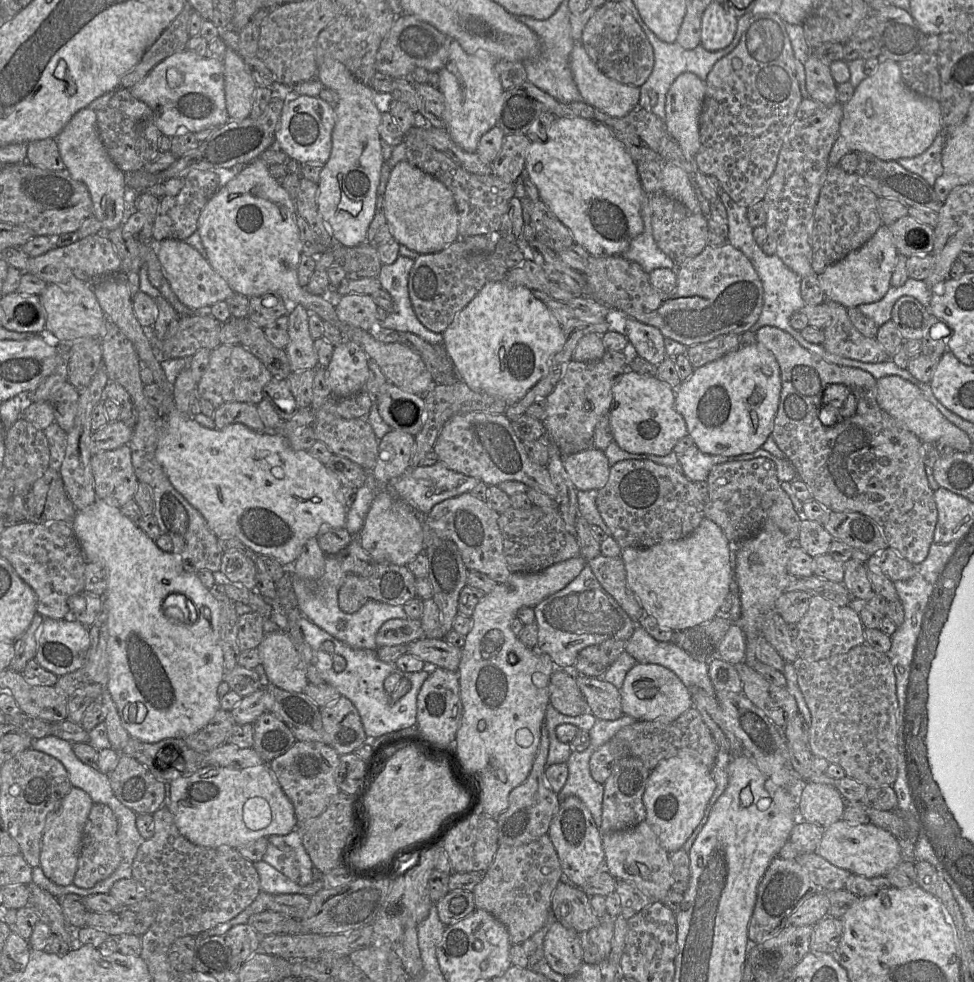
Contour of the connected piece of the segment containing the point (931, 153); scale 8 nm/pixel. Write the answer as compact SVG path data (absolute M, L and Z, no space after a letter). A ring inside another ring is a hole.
M940 132L931 146L922 154L912 158L900 158L897 162L908 171L923 177L933 186L937 178L943 173L942 150L946 136L945 133Z

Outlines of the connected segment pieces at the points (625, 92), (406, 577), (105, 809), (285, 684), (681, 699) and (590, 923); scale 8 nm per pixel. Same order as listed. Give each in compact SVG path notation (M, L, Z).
M576 41L570 54L570 67L574 81L587 104L611 117L624 117L638 107L640 88L622 84L606 76L587 53L582 41Z
M387 561L378 562L377 571L370 577L349 573L343 580L338 600L342 611L357 612L368 600L376 600L390 605L405 605L417 597L416 577L407 566L398 566Z
M94 803L82 838L81 852L73 884L79 888L92 888L108 878L119 866L122 856L118 840L118 821L110 807Z
M286 631L266 633L256 648L270 684L288 692L305 692L309 685L305 664Z
M637 663L626 674L620 692L623 714L636 721L670 722L693 706L692 694L680 678L658 664Z
M561 879L551 897L551 910L557 921L576 932L589 931L600 924L590 897L581 888Z

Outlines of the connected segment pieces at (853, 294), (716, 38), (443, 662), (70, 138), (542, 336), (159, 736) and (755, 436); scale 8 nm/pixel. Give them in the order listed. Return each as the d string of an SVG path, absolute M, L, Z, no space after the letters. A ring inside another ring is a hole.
M882 224L863 246L831 264L818 275L826 300L837 302L847 309L879 301L891 287L898 254L889 226Z
M710 3L702 16L700 44L710 52L728 47L735 36L737 20L723 4Z
M420 638L408 644L407 653L418 657L425 663L458 672L462 648L448 643L445 639Z
M89 108L79 110L55 140L65 169L73 179L87 186L93 203L92 215L101 223L103 231L106 233L123 226L126 173L116 166L102 143L97 128L96 111Z
M491 281L486 283L471 299L471 301L458 313L452 323L442 334L442 344L444 344L444 347L458 370L461 379L465 381L472 390L499 397L505 400L508 406L521 399L548 373L553 357L561 350L565 343L563 326L557 317L546 306L546 304L542 300L536 298L528 288L524 286L512 285L506 281Z
M96 500L85 509L78 510L71 522L72 530L79 542L85 563L102 564L108 572L108 584L104 593L104 604L108 613L108 639L107 652L109 657L108 684L107 689L121 719L121 723L131 738L138 739L145 743L154 744L168 738L185 739L205 728L221 709L221 698L218 695L218 687L224 679L224 656L220 641L220 615L221 605L210 593L195 572L188 572L183 567L183 561L172 552L160 550L155 542L151 540L139 527L134 525L130 519L120 512L120 508L110 505L103 500ZM172 593L183 594L195 607L197 620L194 623L180 622L173 618L168 618L163 609L164 599Z
M763 344L741 345L722 357L694 369L687 380L675 388L675 408L685 419L688 435L706 454L737 456L755 452L771 435L781 394L780 367L774 354Z

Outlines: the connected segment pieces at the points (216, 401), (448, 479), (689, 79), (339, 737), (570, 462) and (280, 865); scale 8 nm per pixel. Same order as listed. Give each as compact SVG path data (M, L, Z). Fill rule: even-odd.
M220 344L211 350L208 368L197 385L197 394L210 401L215 409L228 402L246 402L257 406L263 400L264 386L272 378L264 364L241 345Z
M438 461L432 466L410 468L406 474L390 482L389 485L383 488L391 488L389 492L406 501L417 513L427 515L436 504L471 492L479 482L478 478L455 472L449 469L443 462Z
M690 72L680 74L666 94L667 133L690 160L695 159L700 148L700 117L705 94L705 81Z
M341 696L336 702L321 708L326 745L337 753L347 755L361 747L366 740L361 717L353 703Z
M594 447L563 456L563 465L577 490L599 490L607 483L610 463L604 451Z
M293 830L284 836L268 837L263 861L300 886L313 882L313 863L298 831Z

